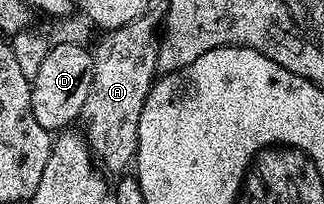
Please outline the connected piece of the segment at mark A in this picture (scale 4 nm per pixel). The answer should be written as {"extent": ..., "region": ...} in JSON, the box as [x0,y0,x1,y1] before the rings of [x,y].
{"extent":[82,24,157,171],"region":[[[143,24],[122,26],[102,35],[91,56],[91,91],[83,105],[82,133],[92,155],[104,171],[123,170],[132,165],[139,149],[139,125],[141,108],[151,91],[151,83],[157,77],[157,46],[151,42],[151,34]]]}

